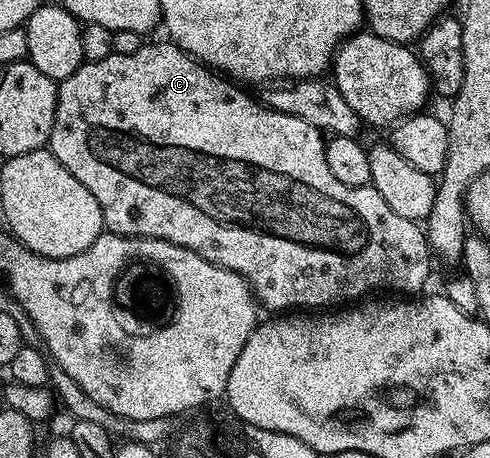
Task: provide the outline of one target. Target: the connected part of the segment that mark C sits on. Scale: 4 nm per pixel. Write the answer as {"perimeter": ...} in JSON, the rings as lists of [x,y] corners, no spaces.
{"perimeter":[[[161,40],[155,45],[143,43],[140,51],[132,51],[132,55],[114,52],[108,55],[108,59],[86,61],[72,75],[68,75],[68,79],[61,81],[58,87],[56,119],[52,123],[48,152],[72,176],[80,179],[88,191],[92,191],[92,199],[100,203],[102,224],[109,232],[125,237],[164,239],[180,247],[188,247],[188,251],[196,251],[196,255],[240,274],[254,290],[255,298],[265,308],[267,305],[274,309],[270,311],[314,311],[319,307],[334,307],[337,301],[350,303],[365,298],[362,296],[373,289],[395,289],[398,295],[418,295],[425,290],[422,288],[430,277],[432,254],[426,241],[425,228],[419,222],[404,219],[404,215],[396,215],[396,211],[384,203],[380,191],[376,191],[373,185],[348,187],[348,183],[340,183],[340,179],[334,178],[326,158],[326,141],[316,126],[309,125],[295,115],[279,113],[261,100],[253,101],[242,90],[245,88],[239,87],[233,80],[219,75],[201,61],[194,60],[173,41]]]}

